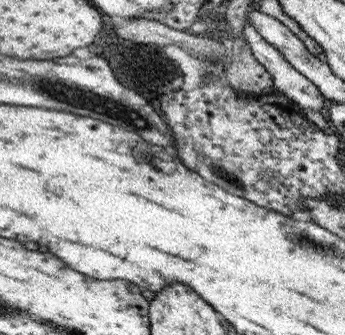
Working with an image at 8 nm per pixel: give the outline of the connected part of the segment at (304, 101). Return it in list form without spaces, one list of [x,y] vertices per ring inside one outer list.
[[[246,24],[243,35],[255,60],[271,74],[275,92],[286,94],[302,110],[320,112],[326,106],[326,98],[320,89],[290,65],[278,50],[258,34],[256,29]]]

